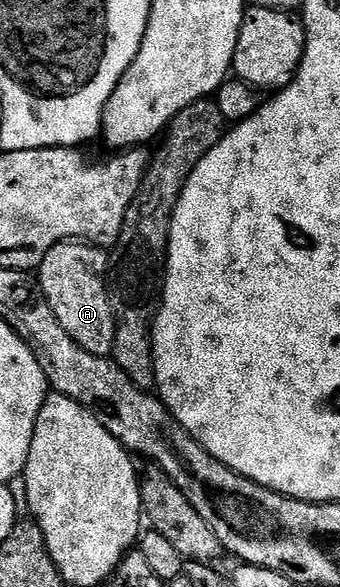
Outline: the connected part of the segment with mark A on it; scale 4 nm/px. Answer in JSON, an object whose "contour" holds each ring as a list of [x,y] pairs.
{"contour":[[[65,242],[53,246],[38,269],[40,285],[50,302],[50,310],[54,310],[58,322],[62,322],[62,330],[66,330],[82,350],[90,350],[95,356],[111,357],[116,342],[116,311],[112,308],[110,285],[106,279],[109,267],[110,256],[105,249],[87,242]]]}

